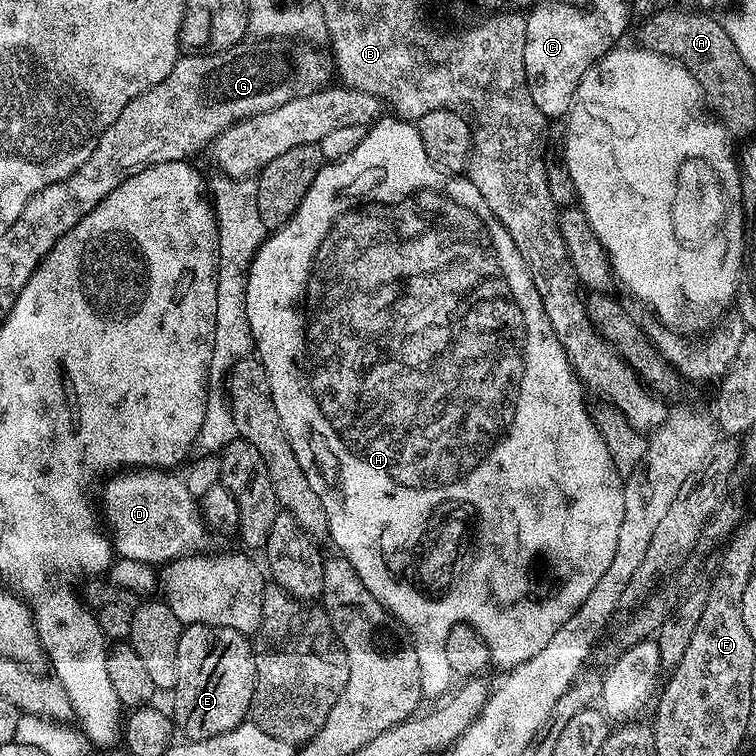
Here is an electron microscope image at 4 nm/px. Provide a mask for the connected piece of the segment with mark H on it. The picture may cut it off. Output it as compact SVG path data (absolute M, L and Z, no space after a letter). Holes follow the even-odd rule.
M381 118L371 125L365 131L362 142L358 142L356 149L351 154L346 154L346 158L325 163L324 167L318 170L314 182L310 182L310 190L306 190L306 198L302 198L296 213L281 228L275 229L257 249L256 256L253 257L252 264L248 267L246 318L250 322L255 355L258 357L260 365L266 370L274 410L278 410L282 430L294 450L294 458L298 458L298 466L302 466L302 474L306 474L306 482L310 482L314 494L318 494L318 498L322 498L322 506L326 510L326 522L328 523L327 539L333 540L336 543L335 551L344 556L350 562L350 566L354 566L358 578L362 578L362 586L366 586L366 590L370 590L370 594L374 594L376 601L382 607L387 608L407 628L409 636L412 637L412 645L418 654L418 666L437 664L438 654L446 654L446 637L450 635L450 630L459 624L472 624L480 631L491 651L495 648L504 648L504 644L516 644L516 652L492 652L492 660L496 664L515 666L534 658L534 654L538 654L538 650L546 647L546 642L550 642L550 638L554 638L554 630L558 630L558 626L562 626L562 622L566 622L566 618L570 618L576 613L578 606L582 606L582 602L586 602L586 594L590 594L590 590L594 590L598 578L602 578L602 574L606 574L606 569L609 568L610 561L615 556L618 534L622 527L625 481L618 474L618 470L614 470L614 462L610 458L610 450L604 441L601 425L595 424L591 414L584 409L584 402L581 399L582 394L584 395L582 386L576 378L576 373L572 371L572 363L568 360L566 350L562 350L562 342L558 342L558 338L550 326L550 318L546 318L542 298L530 278L530 270L526 266L522 254L518 254L518 246L514 246L514 238L510 238L510 234L506 234L506 226L502 226L502 222L498 222L498 218L494 218L490 206L486 206L486 198L482 198L482 194L478 194L478 186L474 186L472 180L460 174L442 172L434 166L434 162L430 162L430 158L426 158L426 149L422 146L422 138L418 134L415 123L403 118L388 119ZM444 496L460 496L460 500L472 500L472 504L476 504L476 508L480 508L480 512L484 512L484 532L480 532L480 560L476 560L476 564L472 564L472 572L468 572L468 576L464 576L464 580L460 580L460 584L456 584L456 592L452 592L452 596L448 596L448 600L444 600L444 604L428 604L428 600L420 600L420 596L416 596L416 592L412 592L412 588L408 588L408 584L404 584L404 576L400 576L400 568L404 568L404 556L408 556L408 544L412 544L412 540L416 540L416 536L420 536L420 524L424 524L424 516L428 516L428 508L432 508L432 504L440 504L440 500L444 500ZM504 524L516 524L516 536L511 536Z

